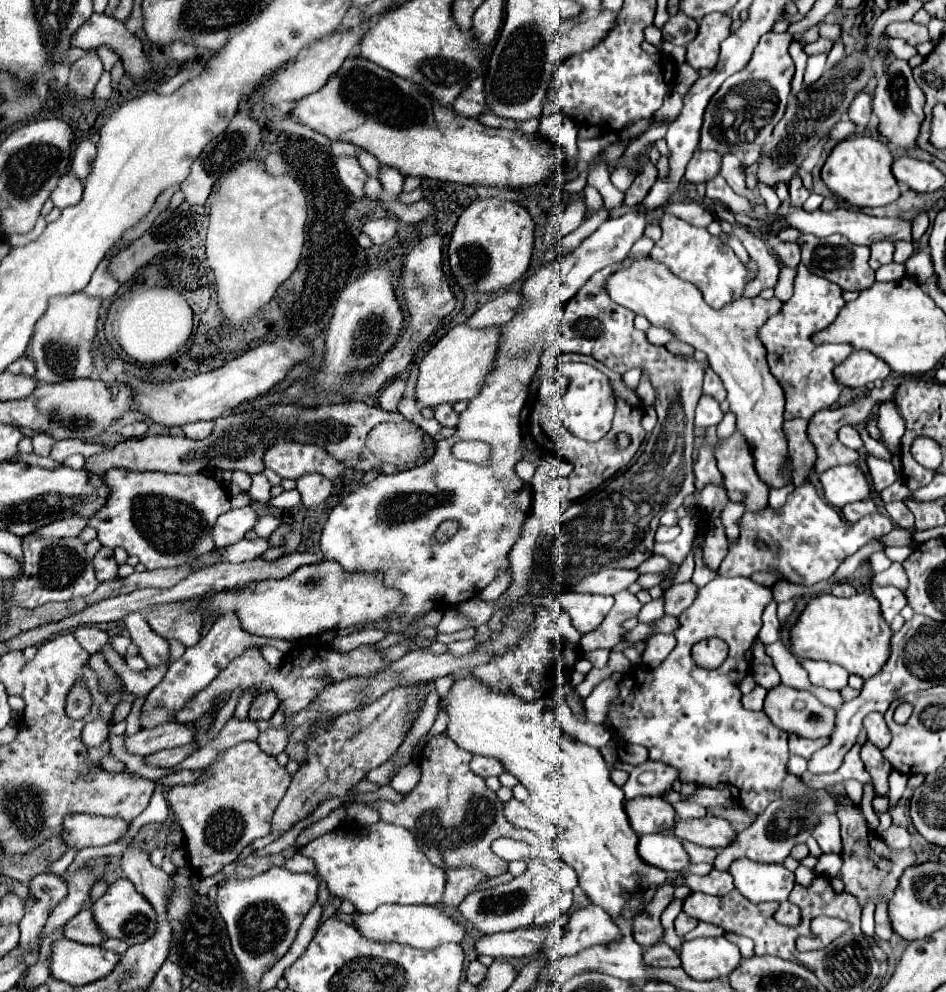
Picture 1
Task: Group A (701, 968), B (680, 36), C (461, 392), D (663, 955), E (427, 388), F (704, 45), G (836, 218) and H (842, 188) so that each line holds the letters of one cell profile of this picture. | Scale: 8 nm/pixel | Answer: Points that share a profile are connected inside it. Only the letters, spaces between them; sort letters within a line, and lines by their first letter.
A
B
C E
D
F
G
H

